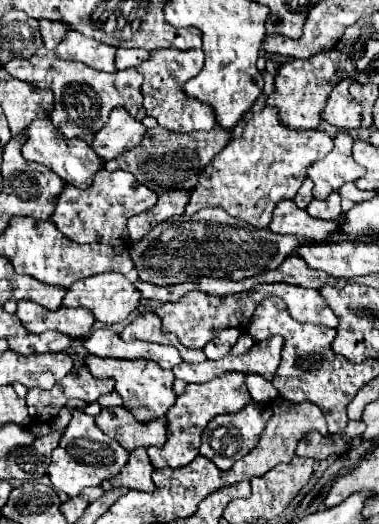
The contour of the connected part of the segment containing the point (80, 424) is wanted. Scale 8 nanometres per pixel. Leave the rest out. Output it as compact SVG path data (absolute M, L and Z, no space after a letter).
M71 410L71 414L73 414L73 418L71 418L69 426L65 428L61 444L55 448L55 452L51 456L47 476L53 484L53 488L65 492L69 498L75 498L81 494L83 488L99 486L103 480L117 476L121 472L123 464L127 464L129 452L121 444L117 444L115 440L105 436L95 426L95 420L91 416L83 414L81 410Z

